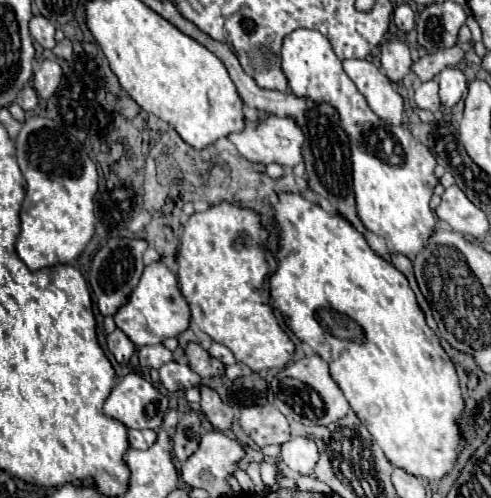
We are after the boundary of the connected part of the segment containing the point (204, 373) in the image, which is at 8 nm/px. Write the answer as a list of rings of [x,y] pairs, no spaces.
[[[190,343],[186,349],[186,357],[190,363],[190,369],[196,371],[202,379],[212,379],[212,377],[224,377],[224,363],[210,357],[208,351],[204,351],[200,345]]]

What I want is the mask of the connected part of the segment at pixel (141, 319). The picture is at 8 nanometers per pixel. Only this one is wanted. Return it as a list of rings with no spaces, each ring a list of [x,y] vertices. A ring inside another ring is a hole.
[[[152,261],[144,269],[144,275],[138,287],[132,291],[132,297],[128,297],[128,305],[124,305],[124,309],[118,309],[114,319],[134,345],[158,345],[166,337],[178,337],[190,327],[190,307],[180,293],[178,279],[172,269],[162,261]]]

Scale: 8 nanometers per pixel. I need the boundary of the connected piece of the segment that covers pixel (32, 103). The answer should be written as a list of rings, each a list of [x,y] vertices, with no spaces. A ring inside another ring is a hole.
[[[28,85],[28,89],[24,89],[24,93],[20,93],[18,105],[20,105],[24,111],[32,111],[32,109],[38,105],[38,95],[36,95],[36,91],[32,89],[32,85]]]

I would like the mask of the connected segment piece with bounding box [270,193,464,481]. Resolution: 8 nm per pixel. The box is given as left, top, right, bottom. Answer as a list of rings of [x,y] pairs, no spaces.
[[[282,193],[274,207],[276,207],[276,215],[278,215],[278,227],[282,231],[280,253],[276,255],[278,257],[278,271],[270,279],[270,287],[272,287],[270,293],[274,299],[274,307],[282,313],[284,321],[292,329],[292,333],[300,341],[308,343],[330,365],[330,373],[332,373],[334,381],[338,383],[338,387],[342,389],[344,397],[348,399],[352,411],[358,415],[358,419],[364,423],[364,427],[372,433],[372,437],[376,439],[376,443],[380,445],[380,449],[384,451],[388,461],[414,477],[424,477],[428,481],[440,481],[442,477],[446,477],[454,469],[454,463],[464,449],[464,445],[462,445],[464,439],[462,439],[462,433],[458,427],[462,413],[464,413],[464,397],[462,397],[462,389],[460,389],[460,381],[458,381],[458,373],[454,369],[454,363],[450,361],[450,357],[442,349],[436,333],[426,325],[424,313],[420,311],[420,307],[416,303],[416,295],[410,289],[406,277],[396,267],[392,267],[386,259],[382,259],[378,253],[374,253],[370,249],[370,245],[366,243],[364,235],[360,231],[356,231],[346,219],[326,213],[320,205],[310,203],[300,195]]]

